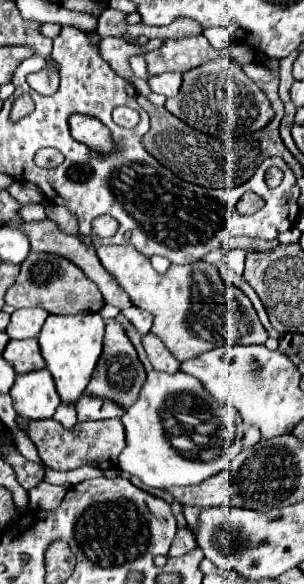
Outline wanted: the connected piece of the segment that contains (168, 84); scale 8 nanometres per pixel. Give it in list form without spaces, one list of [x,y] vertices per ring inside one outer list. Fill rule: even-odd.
[[[164,72],[164,74],[148,78],[150,90],[156,94],[164,94],[168,98],[178,94],[180,84],[182,84],[182,74],[178,74],[178,72]]]

